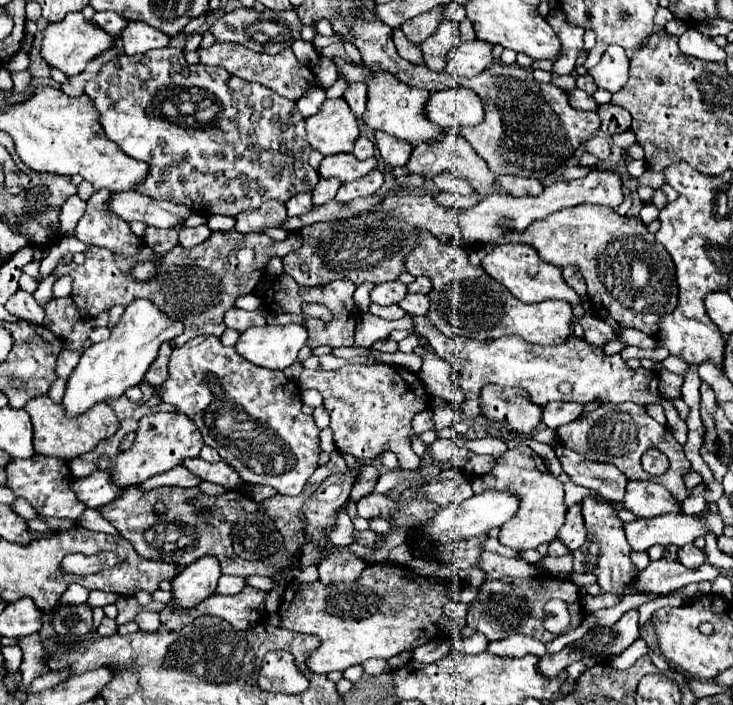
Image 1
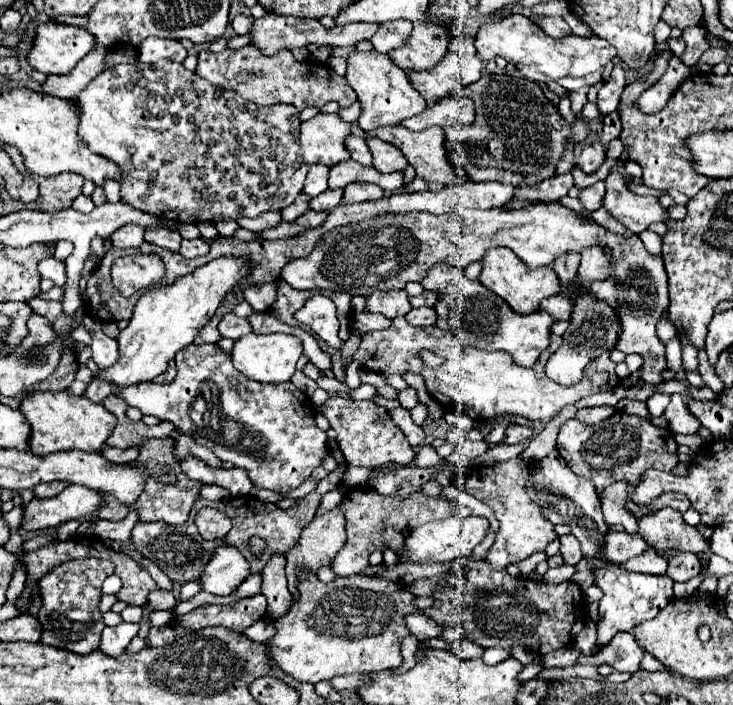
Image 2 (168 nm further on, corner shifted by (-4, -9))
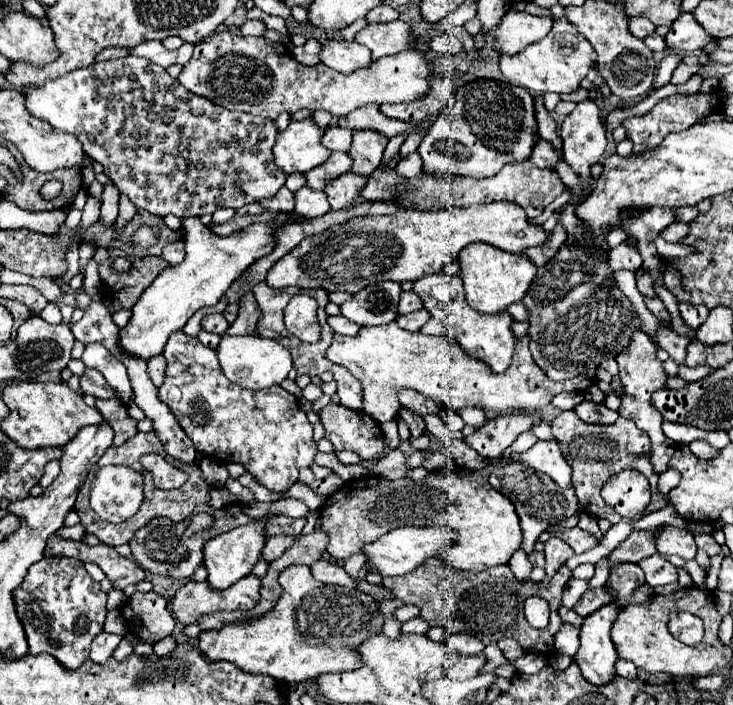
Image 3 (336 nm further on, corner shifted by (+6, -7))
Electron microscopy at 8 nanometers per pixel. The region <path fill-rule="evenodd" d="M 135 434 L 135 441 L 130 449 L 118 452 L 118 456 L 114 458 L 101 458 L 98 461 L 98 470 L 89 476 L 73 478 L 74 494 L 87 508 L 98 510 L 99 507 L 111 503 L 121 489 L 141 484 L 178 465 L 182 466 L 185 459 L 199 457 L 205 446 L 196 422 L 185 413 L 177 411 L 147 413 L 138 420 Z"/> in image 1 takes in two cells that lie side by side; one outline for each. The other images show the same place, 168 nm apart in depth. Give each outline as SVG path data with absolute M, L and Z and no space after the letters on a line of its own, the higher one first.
M177 411L147 413L138 420L135 434L135 441L130 449L118 452L117 457L104 457L98 461L98 470L110 472L114 483L122 490L130 485L141 484L178 465L182 466L185 459L199 457L205 446L196 422L185 413Z
M96 470L82 479L73 478L73 490L87 508L98 510L111 503L121 487L114 483L110 472Z

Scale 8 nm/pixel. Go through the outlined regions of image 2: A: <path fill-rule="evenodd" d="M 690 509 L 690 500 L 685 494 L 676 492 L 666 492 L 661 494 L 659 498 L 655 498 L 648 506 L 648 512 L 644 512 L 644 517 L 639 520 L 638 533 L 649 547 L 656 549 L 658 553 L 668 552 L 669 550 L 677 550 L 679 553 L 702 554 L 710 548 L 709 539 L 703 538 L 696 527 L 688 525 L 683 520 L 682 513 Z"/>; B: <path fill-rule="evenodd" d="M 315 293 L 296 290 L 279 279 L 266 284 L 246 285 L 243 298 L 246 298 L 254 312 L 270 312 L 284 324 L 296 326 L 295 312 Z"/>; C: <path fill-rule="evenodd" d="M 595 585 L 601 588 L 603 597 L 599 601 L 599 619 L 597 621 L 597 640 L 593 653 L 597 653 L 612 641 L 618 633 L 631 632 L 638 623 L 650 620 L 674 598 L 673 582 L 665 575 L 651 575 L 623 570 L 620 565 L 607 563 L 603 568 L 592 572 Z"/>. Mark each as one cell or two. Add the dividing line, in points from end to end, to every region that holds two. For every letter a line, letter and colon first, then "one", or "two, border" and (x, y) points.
A: two, border (681, 513), (676, 509), (662, 507), (644, 516)
B: two, border (277, 281), (275, 298), (268, 309), (269, 311)
C: one

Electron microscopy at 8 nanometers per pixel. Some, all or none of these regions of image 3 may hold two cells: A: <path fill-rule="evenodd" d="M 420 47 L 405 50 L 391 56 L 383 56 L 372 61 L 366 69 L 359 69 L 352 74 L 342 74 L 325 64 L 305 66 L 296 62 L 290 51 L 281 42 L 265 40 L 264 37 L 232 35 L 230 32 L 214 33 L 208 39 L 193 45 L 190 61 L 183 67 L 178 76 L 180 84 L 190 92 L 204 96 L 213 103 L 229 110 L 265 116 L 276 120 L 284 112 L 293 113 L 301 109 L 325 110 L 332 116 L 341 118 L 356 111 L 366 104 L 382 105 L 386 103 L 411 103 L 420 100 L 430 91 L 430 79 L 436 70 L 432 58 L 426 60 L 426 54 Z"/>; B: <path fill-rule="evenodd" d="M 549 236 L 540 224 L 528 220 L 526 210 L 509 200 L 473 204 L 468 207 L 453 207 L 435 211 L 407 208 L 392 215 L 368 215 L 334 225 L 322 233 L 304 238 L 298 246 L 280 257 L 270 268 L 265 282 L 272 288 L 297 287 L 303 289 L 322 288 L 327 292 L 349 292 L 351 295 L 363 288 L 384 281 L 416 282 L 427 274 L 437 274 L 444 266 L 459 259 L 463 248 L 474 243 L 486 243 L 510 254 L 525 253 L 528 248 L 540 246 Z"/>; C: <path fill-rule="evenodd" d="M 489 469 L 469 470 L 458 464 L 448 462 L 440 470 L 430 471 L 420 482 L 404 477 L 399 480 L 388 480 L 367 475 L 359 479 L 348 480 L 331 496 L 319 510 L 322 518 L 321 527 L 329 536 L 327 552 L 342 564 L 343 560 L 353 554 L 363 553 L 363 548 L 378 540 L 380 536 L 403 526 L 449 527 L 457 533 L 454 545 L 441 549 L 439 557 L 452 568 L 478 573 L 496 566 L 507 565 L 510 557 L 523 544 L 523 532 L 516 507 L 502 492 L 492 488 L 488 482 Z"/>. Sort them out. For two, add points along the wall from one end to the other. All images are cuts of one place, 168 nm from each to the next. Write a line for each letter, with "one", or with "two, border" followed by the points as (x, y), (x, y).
A: one
B: one
C: one

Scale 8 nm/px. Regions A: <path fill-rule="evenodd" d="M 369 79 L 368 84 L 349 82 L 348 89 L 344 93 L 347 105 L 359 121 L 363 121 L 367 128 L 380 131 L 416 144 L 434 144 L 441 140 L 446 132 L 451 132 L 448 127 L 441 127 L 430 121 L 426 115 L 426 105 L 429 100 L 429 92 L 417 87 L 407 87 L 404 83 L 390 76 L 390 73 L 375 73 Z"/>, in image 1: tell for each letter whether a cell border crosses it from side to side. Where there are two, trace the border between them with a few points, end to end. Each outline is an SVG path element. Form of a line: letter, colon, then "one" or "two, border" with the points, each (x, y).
A: two, border (367, 84), (367, 101), (361, 117), (362, 120)

